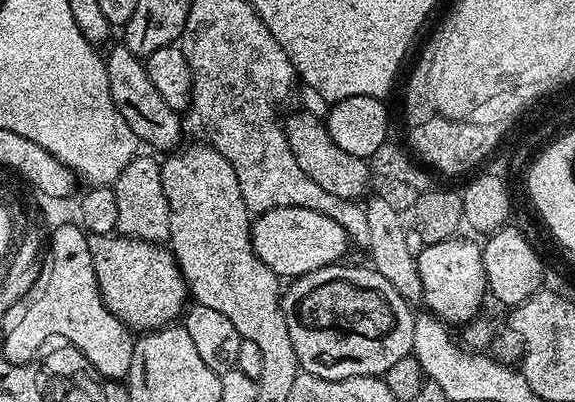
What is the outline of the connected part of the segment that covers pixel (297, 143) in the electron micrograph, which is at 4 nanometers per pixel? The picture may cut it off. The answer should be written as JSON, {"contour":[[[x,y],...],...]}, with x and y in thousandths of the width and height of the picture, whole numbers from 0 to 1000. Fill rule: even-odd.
{"contour":[[[517,276],[511,286],[503,286],[492,303],[492,323],[499,341],[499,361],[506,361],[506,381],[513,391],[513,410],[555,460],[555,470],[569,470],[591,495],[609,500],[626,498],[626,485],[642,465],[645,428],[637,398],[624,391],[610,391],[576,351],[576,336],[569,331],[563,303],[557,294],[550,296],[537,276]]]}

